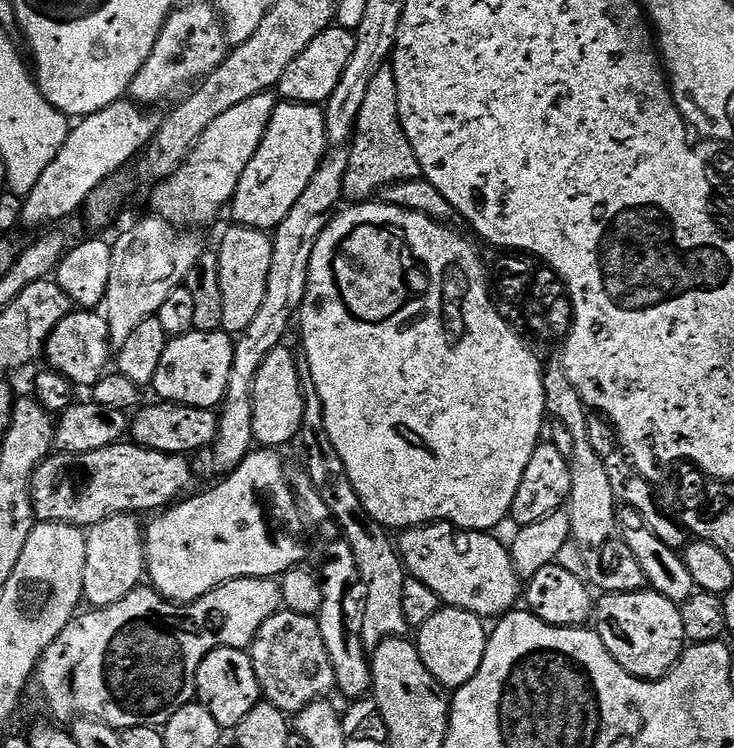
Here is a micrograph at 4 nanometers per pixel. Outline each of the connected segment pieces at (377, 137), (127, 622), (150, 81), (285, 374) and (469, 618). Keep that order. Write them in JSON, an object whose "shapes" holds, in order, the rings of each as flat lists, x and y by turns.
{"shapes":[[[385,66,374,77,362,105,362,114,358,114,356,133,352,135,348,152,344,194,349,201,368,202,386,186,418,180,421,176,414,146,410,146,410,138,406,138,406,130,402,130,398,114,398,82,391,67]],[[247,576,246,578,231,580,214,590,210,590,202,598,192,600,188,604,177,604,160,595,155,588,141,586,130,594,126,594,126,598,122,598,122,602,114,602,114,606,92,608,87,610,88,612,81,611,73,616,72,621,62,630,62,634,58,634,58,638,54,638,51,646,44,649,44,653,40,656,40,663,36,665,34,680,35,683,40,683,40,692,48,699,48,708,52,711,53,717,51,716,51,719,53,721,64,722,60,720,66,720,66,722,72,722,77,718,87,718,101,720,102,723,109,724,117,730,133,728,134,726,150,726,151,728,163,729,164,725,170,721,170,718,174,717,174,714,182,709,182,706,186,706,194,700,196,695,196,675,198,674,198,666,202,666,202,658,206,658,206,654,210,654,210,650,215,648,251,649,258,630,262,630,262,624,268,618,274,618,274,614,283,608,284,599,282,598,280,581,267,576,259,576,258,578]],[[211,2,184,4,181,8,179,5,162,26,150,58,146,58,142,70,138,70,138,74,132,79,131,99,141,106,171,105,189,95,190,90,195,89,205,76,218,70,229,51,224,21,220,19,219,12]],[[281,346,270,350,254,378,252,387,254,406,253,441,264,450,280,450,283,444,295,441,300,435,302,414,304,413,304,381,300,378,298,356]],[[441,607,430,622,426,622,414,636,418,654,422,654,422,662,426,662,426,670,434,674,434,678,445,690,455,690,466,686,474,674,478,674,478,666,482,666,482,658,486,658,489,629,484,629,485,621,461,608]]]}

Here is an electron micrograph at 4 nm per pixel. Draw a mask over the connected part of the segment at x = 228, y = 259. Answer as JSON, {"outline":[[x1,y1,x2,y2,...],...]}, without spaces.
{"outline":[[232,226,232,229,225,234,220,240,220,248,218,247,218,255,220,258,220,277,222,278,222,329,229,334,242,334,250,326,250,322,254,322,254,318,258,315,258,310,262,306,262,298,266,298,266,282,270,278,270,258,272,257,272,236,268,232,260,232,256,228,242,228]]}

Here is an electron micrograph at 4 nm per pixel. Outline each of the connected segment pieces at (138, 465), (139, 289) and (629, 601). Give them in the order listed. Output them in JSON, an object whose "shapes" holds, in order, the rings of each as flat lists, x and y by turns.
{"shapes":[[[135,442,111,444,102,450,77,456,53,454,40,464,32,479,34,514,41,524,74,524,81,530,87,530,111,516,141,514,140,512,159,513,175,505,189,491,187,488,192,484,192,468,188,465,188,460,187,455,166,454,144,448]],[[148,214,141,224,121,234,112,244,110,262,110,286,106,290,102,308,108,317,113,349,126,346,130,334,134,334,142,322,153,319,156,311,170,298,175,288,187,281,190,270,202,254,199,235,181,230,169,220]],[[651,590,601,595,594,604,594,630,614,662,639,680,660,680,684,655,680,605]]]}

